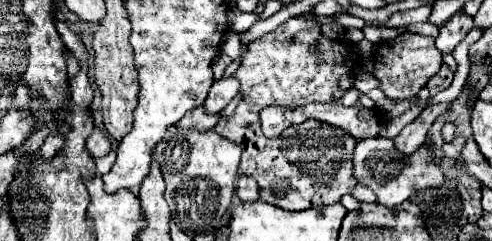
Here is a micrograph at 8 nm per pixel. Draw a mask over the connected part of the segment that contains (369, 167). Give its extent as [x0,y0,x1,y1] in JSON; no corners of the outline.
[352,137,444,207]

